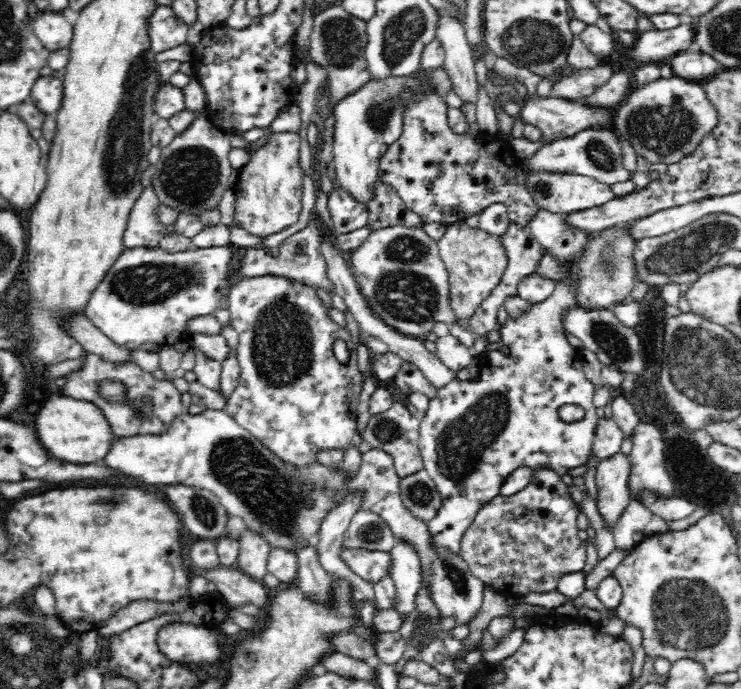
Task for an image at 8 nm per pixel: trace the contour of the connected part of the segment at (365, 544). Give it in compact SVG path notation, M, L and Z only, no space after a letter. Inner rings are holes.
M356 512L343 535L344 550L389 552L397 544L390 527L370 512Z

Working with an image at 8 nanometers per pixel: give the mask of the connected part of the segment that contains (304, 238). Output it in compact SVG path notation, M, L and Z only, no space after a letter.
M312 219L307 226L287 237L276 247L252 247L238 261L237 276L262 276L263 273L277 273L278 276L293 277L294 280L306 284L308 287L316 286L326 292L335 292L335 284L329 279L327 264L320 248L320 229L318 221Z

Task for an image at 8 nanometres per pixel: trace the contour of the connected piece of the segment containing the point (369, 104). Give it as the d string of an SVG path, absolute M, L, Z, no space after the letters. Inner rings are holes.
M443 68L438 70L421 69L423 78L404 76L404 78L382 80L380 83L368 81L360 91L346 96L336 104L333 116L335 125L333 132L333 161L332 168L336 174L336 186L340 186L352 199L368 208L370 200L376 197L376 184L379 181L379 158L386 152L387 145L392 144L402 132L402 107L394 100L394 96L403 86L429 84L444 97L452 91L449 77Z

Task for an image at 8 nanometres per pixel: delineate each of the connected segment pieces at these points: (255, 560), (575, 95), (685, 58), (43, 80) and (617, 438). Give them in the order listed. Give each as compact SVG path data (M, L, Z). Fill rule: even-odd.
M247 530L241 536L239 542L239 556L234 564L234 568L243 574L255 578L264 579L267 570L267 560L271 552L271 547L254 532Z
M599 65L592 70L578 69L568 78L562 78L552 86L552 97L578 101L596 91L601 84L613 76L613 68L610 65Z
M695 47L676 54L667 62L670 62L669 66L672 67L675 76L688 81L704 80L705 82L723 69L722 64L712 56Z
M47 71L44 72L34 83L29 100L34 102L38 106L38 109L46 113L58 111L64 100L62 77L55 78L54 76L50 76Z
M599 418L592 442L592 452L595 459L598 461L608 460L616 453L620 453L622 440L624 440L624 435L611 418Z

